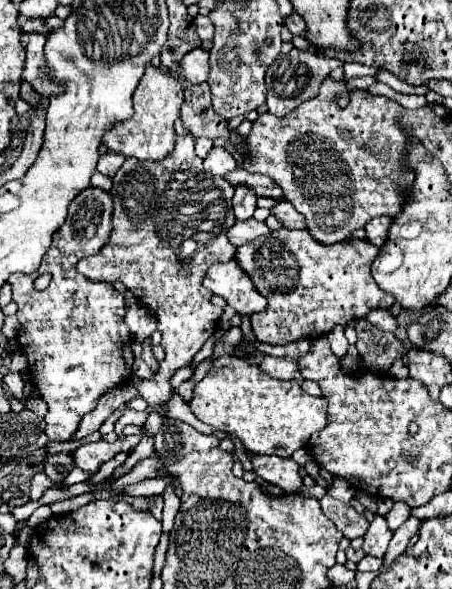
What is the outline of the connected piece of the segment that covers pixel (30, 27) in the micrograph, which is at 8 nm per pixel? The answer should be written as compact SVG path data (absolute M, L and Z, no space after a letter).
M19 17L19 25L21 25L21 33L41 33L41 35L49 35L55 29L63 27L63 19L59 17L49 17L49 19L25 19Z

